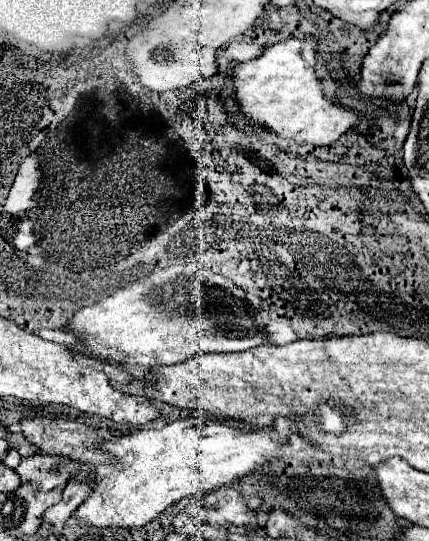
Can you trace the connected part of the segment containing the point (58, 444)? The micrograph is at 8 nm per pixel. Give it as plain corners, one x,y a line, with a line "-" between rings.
25,418
19,422
21,434
43,454
63,454
79,458
83,462
107,462
105,454
95,452
91,446
101,442
97,430
71,420
49,420
49,418

